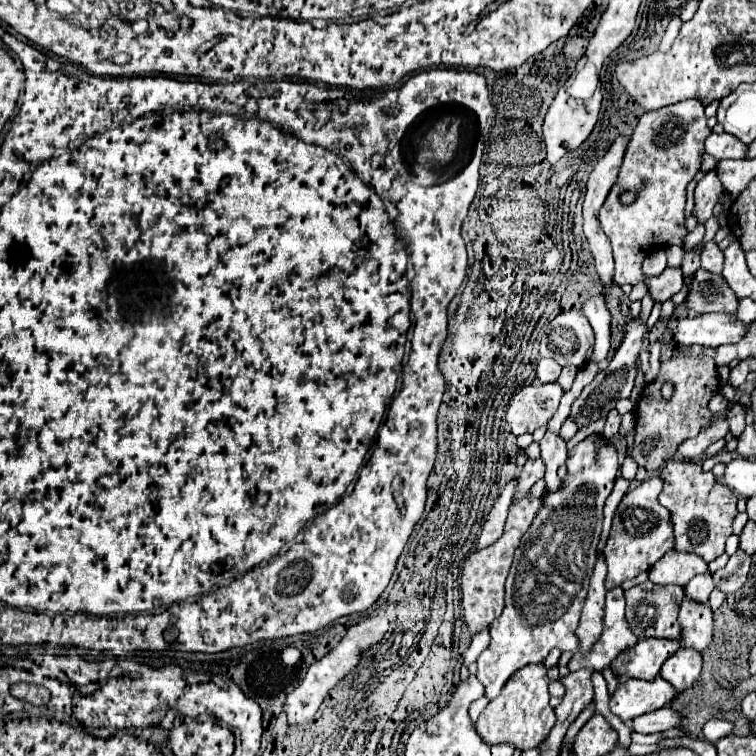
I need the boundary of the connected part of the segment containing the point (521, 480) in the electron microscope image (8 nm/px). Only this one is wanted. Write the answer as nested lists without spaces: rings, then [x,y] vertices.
[[[528,459],[526,465],[522,467],[520,475],[518,475],[518,485],[516,485],[516,497],[522,499],[530,487],[544,477],[544,461],[542,459]]]

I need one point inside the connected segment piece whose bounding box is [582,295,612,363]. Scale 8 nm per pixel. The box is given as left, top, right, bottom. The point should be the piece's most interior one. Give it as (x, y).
(594, 308)

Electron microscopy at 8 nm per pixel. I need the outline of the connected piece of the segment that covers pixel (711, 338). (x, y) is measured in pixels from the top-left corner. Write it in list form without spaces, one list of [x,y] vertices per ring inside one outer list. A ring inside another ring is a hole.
[[[704,313],[698,317],[678,319],[676,339],[682,345],[702,345],[702,347],[720,347],[726,343],[736,343],[746,325],[738,321],[736,315],[726,313]]]

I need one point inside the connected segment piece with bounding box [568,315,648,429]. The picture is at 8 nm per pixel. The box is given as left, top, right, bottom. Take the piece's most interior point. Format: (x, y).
(597, 400)

